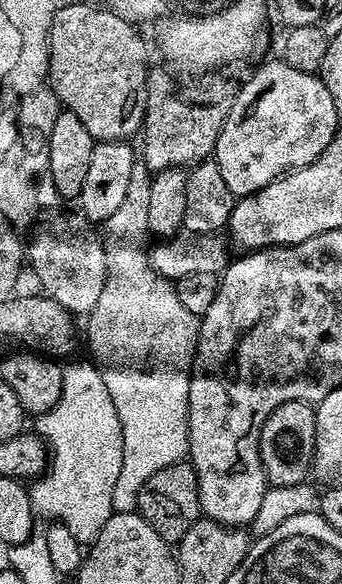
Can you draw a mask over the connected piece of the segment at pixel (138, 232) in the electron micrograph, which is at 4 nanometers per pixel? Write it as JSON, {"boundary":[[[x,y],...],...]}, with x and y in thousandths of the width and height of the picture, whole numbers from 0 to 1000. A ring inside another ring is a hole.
{"boundary":[[[401,277],[380,298],[380,318],[368,324],[368,334],[345,353],[342,363],[322,366],[322,373],[310,373],[301,380],[298,409],[304,433],[310,435],[310,483],[298,490],[298,505],[287,510],[287,517],[251,541],[251,548],[257,548],[257,596],[269,601],[272,610],[266,610],[266,615],[292,632],[298,654],[310,654],[310,668],[322,668],[322,682],[333,687],[333,702],[345,702],[345,723],[357,729],[357,812],[345,812],[345,825],[333,832],[330,877],[398,875],[398,844],[427,825],[427,818],[439,818],[439,812],[462,812],[462,805],[474,805],[474,798],[529,793],[550,779],[550,676],[556,675],[556,647],[561,646],[561,616],[573,610],[573,587],[585,577],[585,543],[556,538],[556,531],[544,531],[544,524],[532,524],[532,517],[520,512],[515,502],[512,485],[447,462],[444,452],[433,445],[439,430],[433,373],[439,368],[444,303],[447,296],[436,295],[433,286],[418,277]]]}

